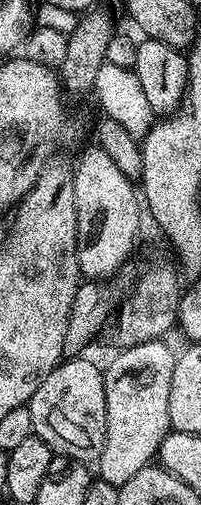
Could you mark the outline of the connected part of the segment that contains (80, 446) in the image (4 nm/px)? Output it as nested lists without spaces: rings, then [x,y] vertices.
[[[67,357],[41,381],[30,401],[33,434],[41,437],[55,455],[90,464],[98,460],[105,445],[107,414],[103,371],[88,357]]]

